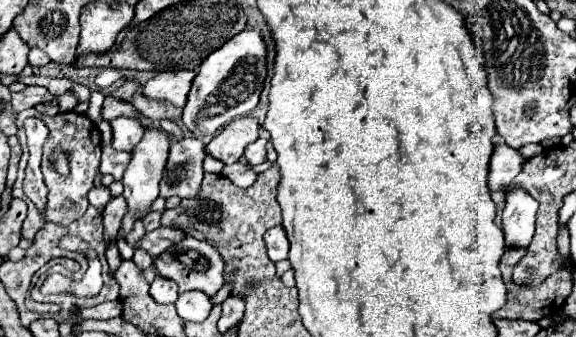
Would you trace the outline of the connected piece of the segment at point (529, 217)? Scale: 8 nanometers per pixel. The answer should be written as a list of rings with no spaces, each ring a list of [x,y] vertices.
[[[521,188],[507,192],[507,206],[503,210],[505,248],[527,248],[533,230],[539,202]]]

